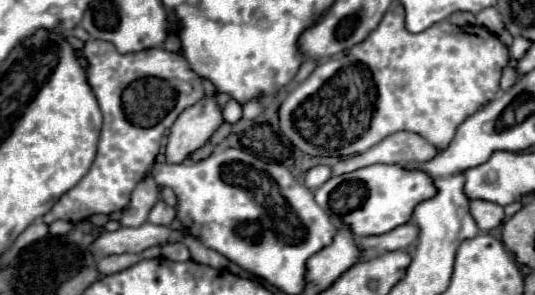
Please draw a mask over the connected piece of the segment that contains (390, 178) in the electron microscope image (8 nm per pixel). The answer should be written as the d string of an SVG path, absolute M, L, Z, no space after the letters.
M370 165L352 173L344 173L328 179L316 191L316 203L328 213L334 223L352 227L358 237L382 235L398 225L410 221L418 203L432 199L438 193L434 179L420 169L408 169L406 165Z

